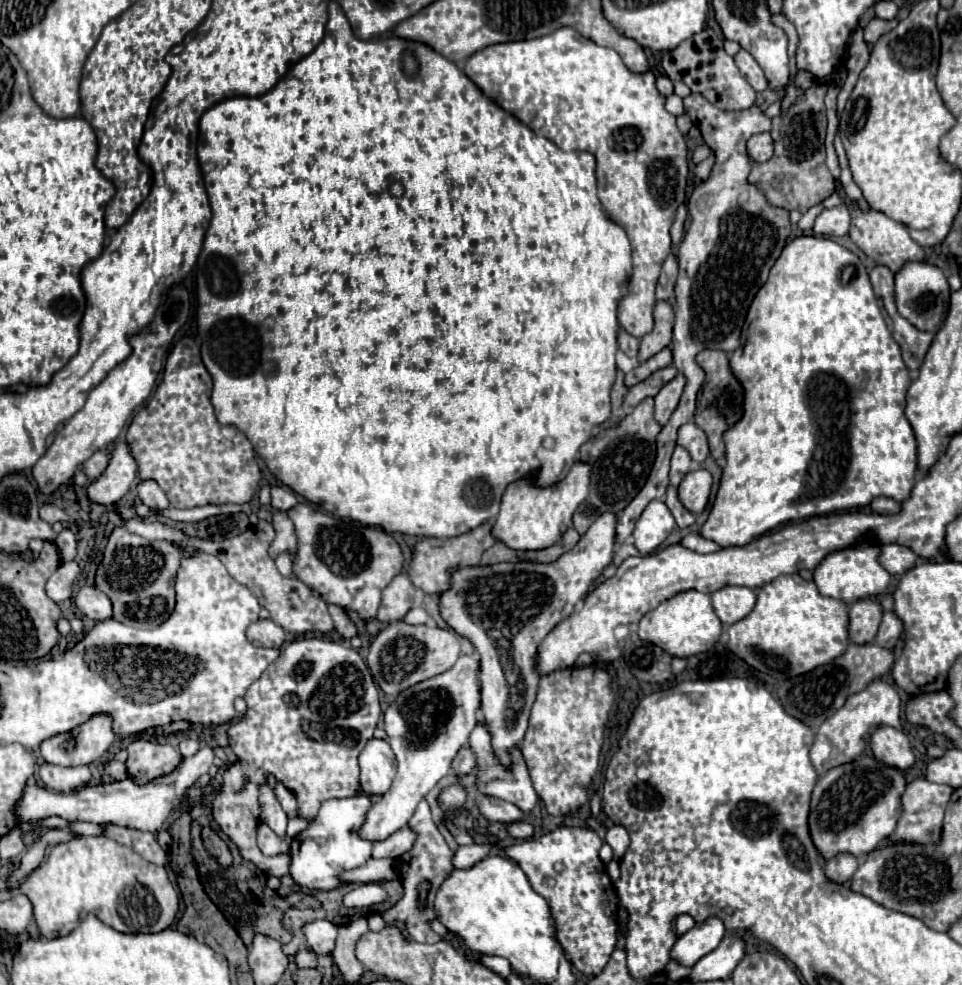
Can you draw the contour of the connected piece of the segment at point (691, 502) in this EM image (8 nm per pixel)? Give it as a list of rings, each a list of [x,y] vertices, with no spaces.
[[[692,470],[684,476],[682,484],[678,486],[678,496],[684,508],[692,514],[702,514],[708,506],[712,490],[712,476],[706,470]]]

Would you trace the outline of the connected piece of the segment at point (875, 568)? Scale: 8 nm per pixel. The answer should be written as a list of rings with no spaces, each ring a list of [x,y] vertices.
[[[868,532],[854,546],[830,552],[814,570],[814,582],[820,590],[820,594],[844,600],[846,604],[852,604],[860,598],[870,598],[870,596],[884,594],[888,584],[890,584],[890,572],[878,560],[880,550],[882,550],[882,546],[878,544],[876,534]]]

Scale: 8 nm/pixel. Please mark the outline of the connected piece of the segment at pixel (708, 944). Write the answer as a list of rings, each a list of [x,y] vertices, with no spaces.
[[[708,918],[696,924],[692,930],[688,930],[684,936],[680,936],[670,956],[684,966],[694,966],[702,956],[706,956],[720,944],[724,932],[726,928],[722,918]]]

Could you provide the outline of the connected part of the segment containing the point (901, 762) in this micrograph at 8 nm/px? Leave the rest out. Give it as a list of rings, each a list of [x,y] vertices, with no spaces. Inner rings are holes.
[[[880,726],[872,736],[870,736],[870,748],[874,756],[894,768],[906,770],[914,764],[914,754],[910,748],[908,738],[904,732],[888,726]]]

